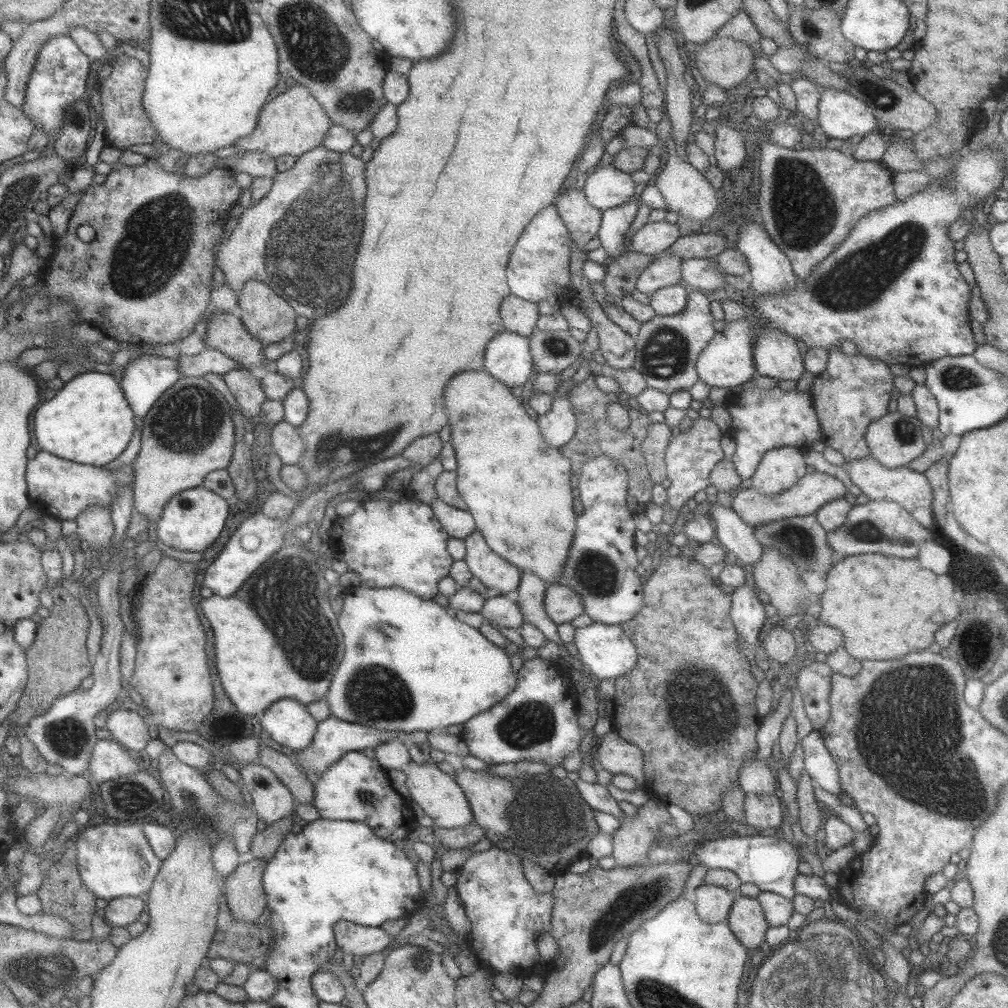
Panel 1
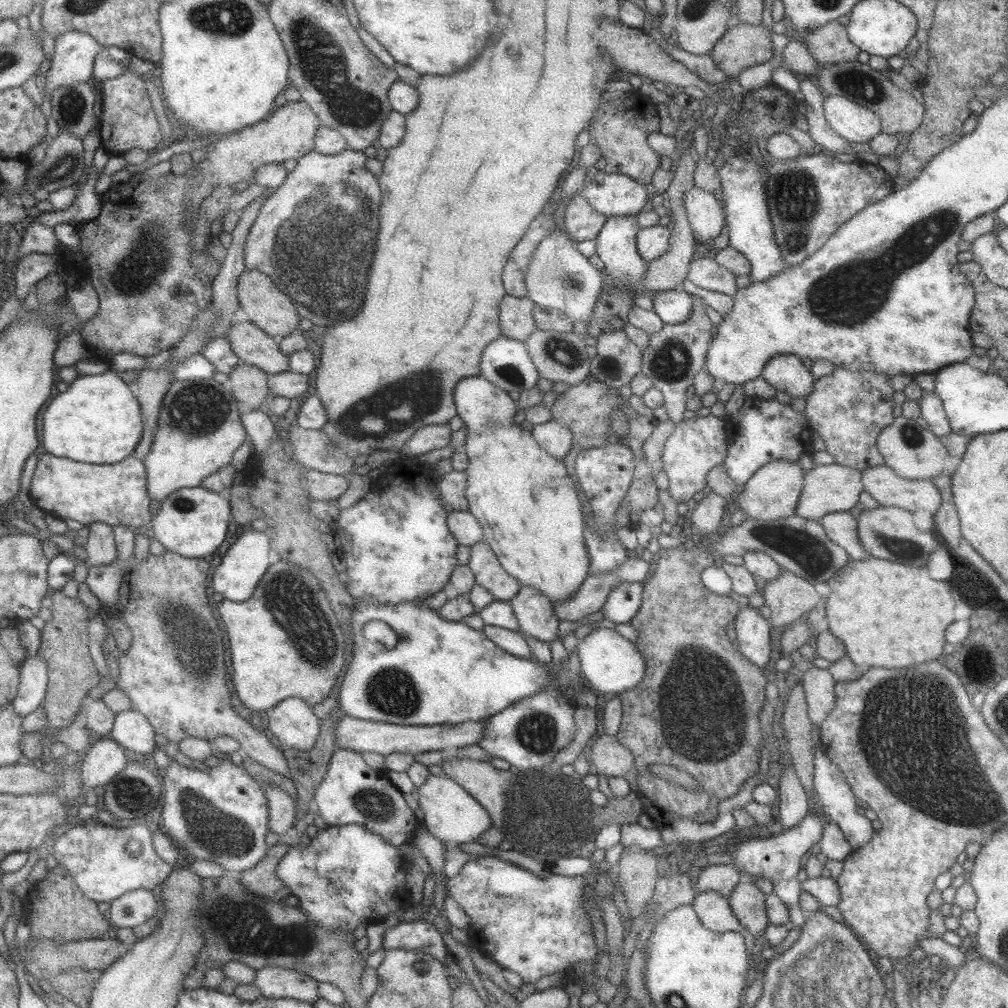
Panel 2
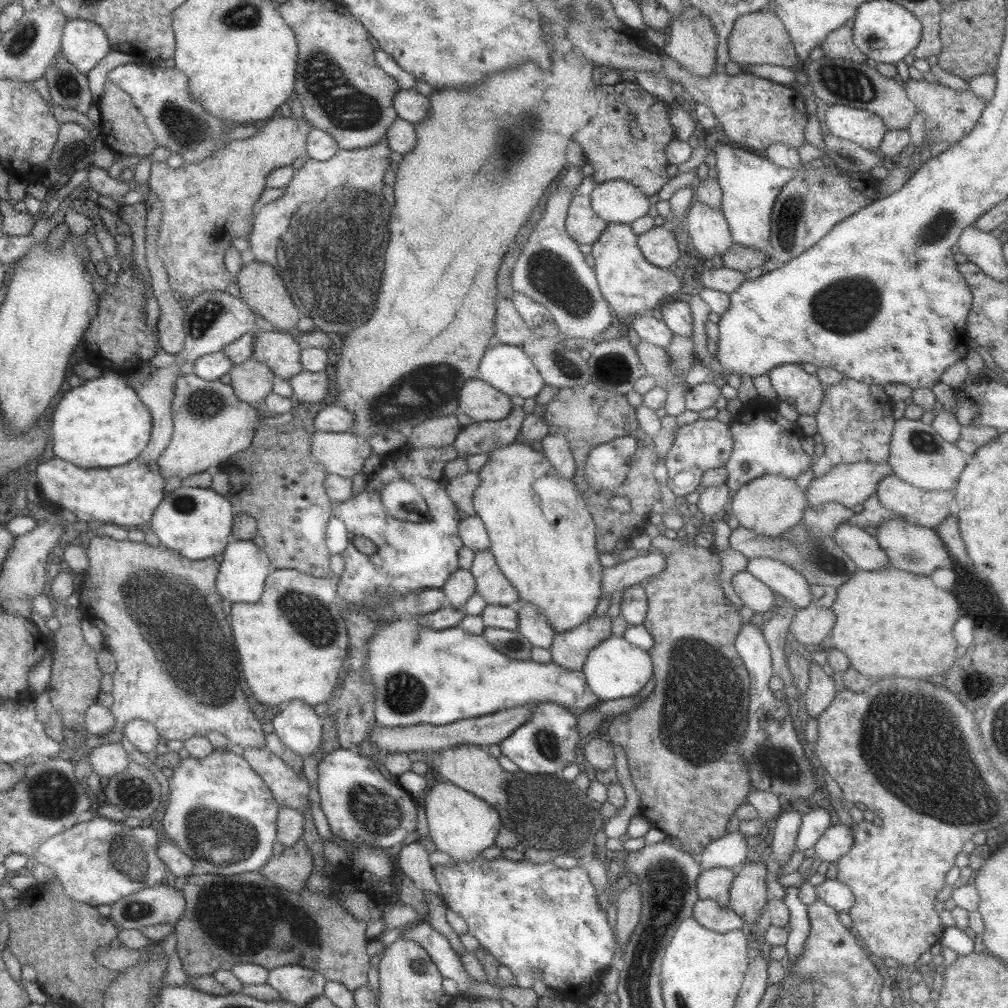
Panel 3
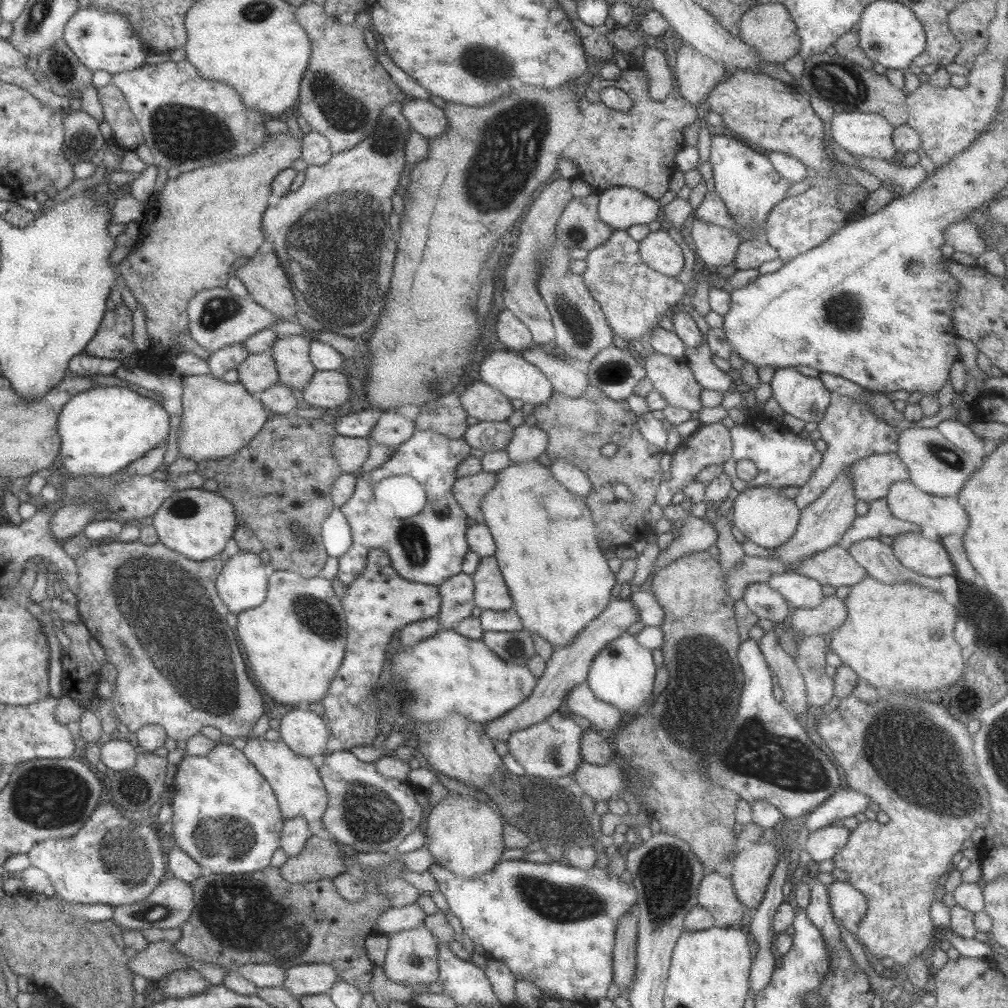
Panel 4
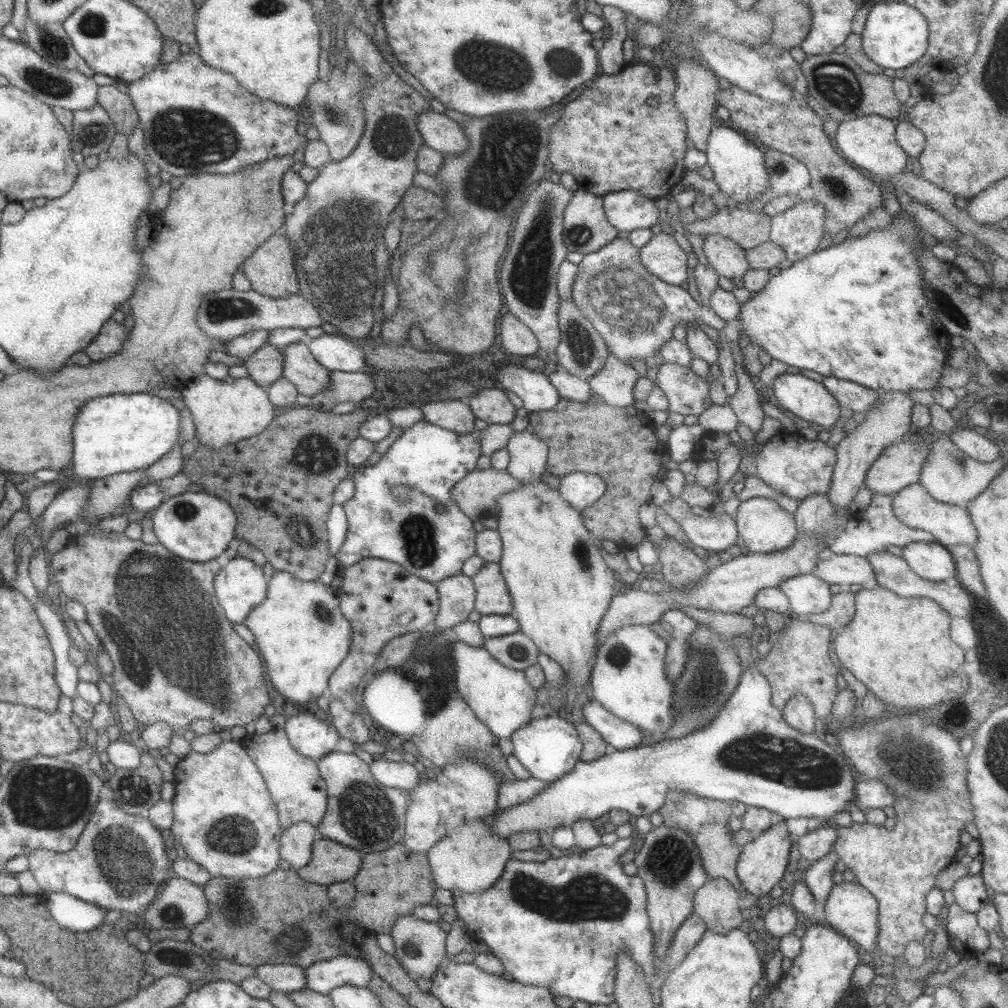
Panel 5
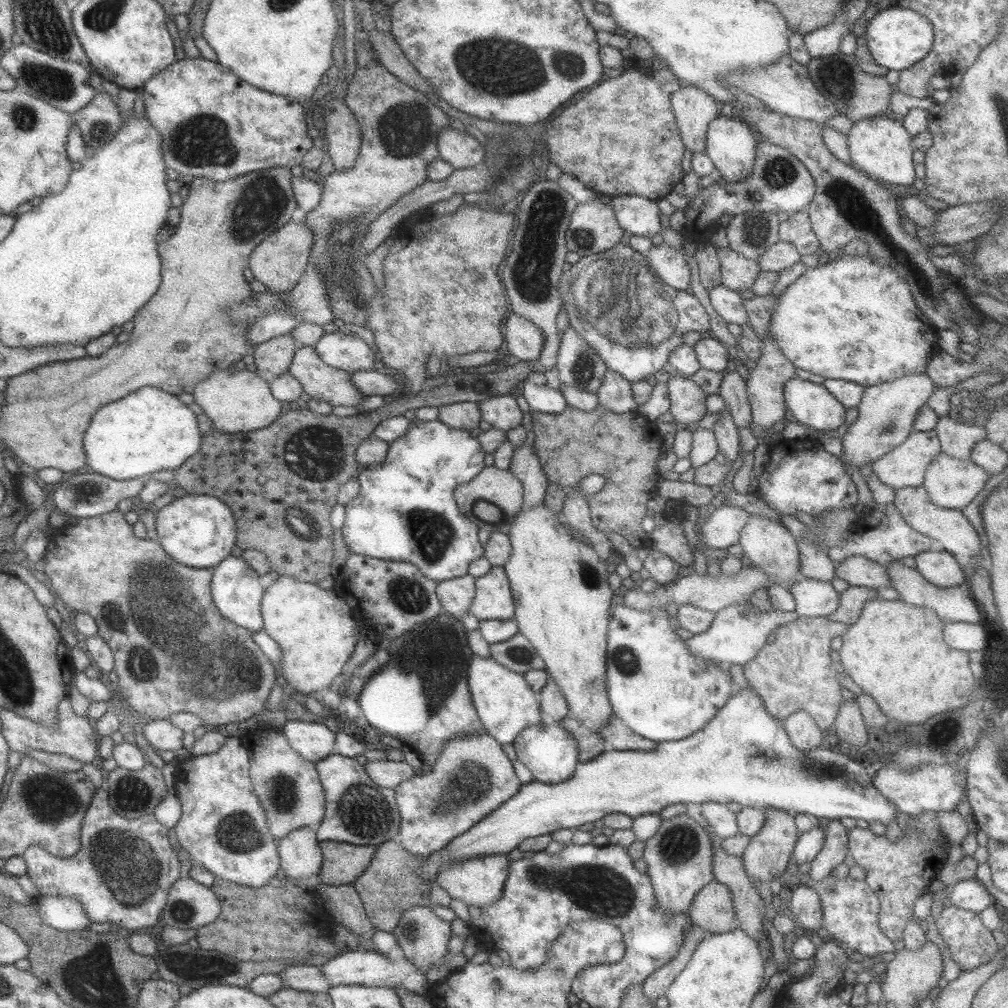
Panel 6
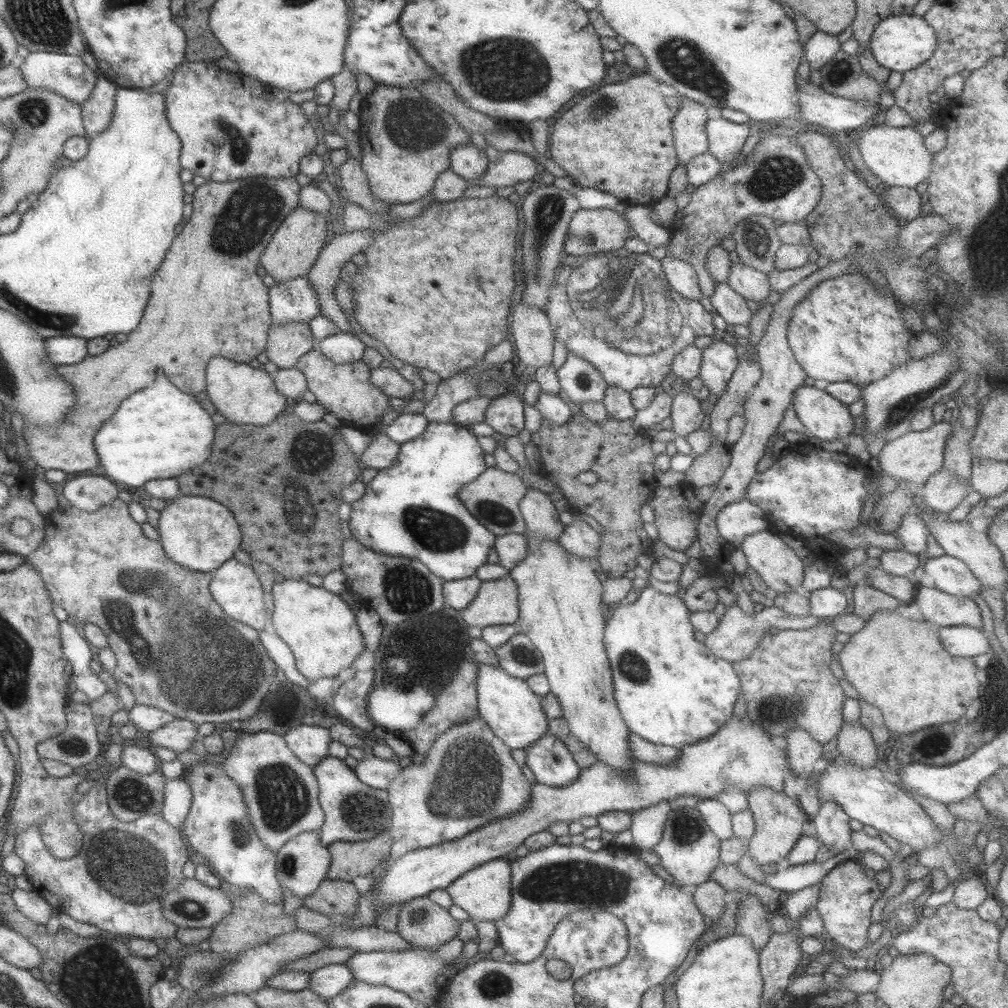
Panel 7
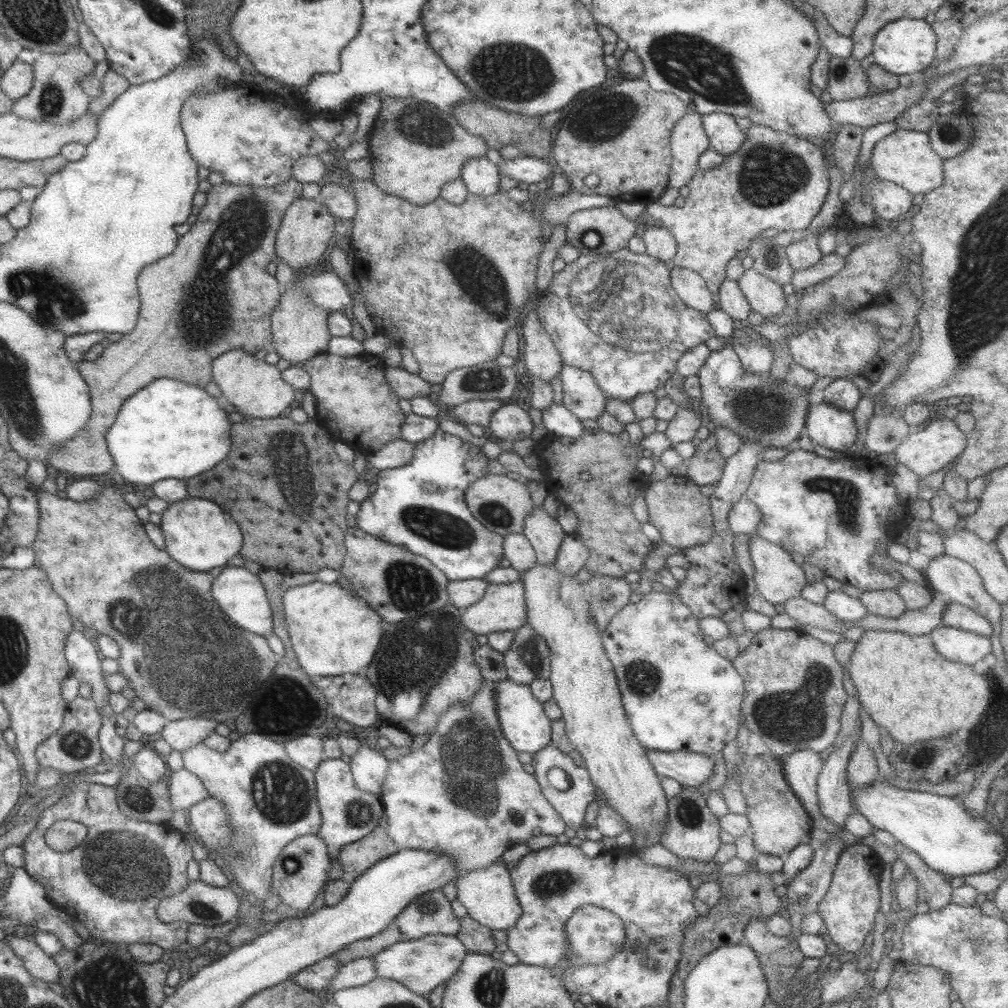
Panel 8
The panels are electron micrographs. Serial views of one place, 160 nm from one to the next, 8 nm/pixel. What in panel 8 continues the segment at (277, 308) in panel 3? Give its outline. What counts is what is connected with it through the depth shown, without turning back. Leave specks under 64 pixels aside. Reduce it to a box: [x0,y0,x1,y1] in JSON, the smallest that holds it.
[275,199,336,274]

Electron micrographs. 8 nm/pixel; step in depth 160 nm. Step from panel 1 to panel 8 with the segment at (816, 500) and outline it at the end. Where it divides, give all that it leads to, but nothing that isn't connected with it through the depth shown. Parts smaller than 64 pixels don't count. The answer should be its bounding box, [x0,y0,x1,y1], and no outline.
[895,416,967,478]

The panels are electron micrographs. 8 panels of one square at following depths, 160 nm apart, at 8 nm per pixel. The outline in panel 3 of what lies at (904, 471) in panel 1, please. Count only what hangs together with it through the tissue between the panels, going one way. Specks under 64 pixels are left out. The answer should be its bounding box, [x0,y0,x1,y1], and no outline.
[876,473,956,529]

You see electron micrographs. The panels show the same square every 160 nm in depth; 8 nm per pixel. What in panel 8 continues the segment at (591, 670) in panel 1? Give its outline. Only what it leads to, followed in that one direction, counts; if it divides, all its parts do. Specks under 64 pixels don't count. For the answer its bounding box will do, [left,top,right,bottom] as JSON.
[601,591,745,758]

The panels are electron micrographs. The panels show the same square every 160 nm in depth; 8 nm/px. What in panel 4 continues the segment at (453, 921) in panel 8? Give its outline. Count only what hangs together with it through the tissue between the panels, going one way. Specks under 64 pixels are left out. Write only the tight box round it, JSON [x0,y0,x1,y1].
[383,925,438,1004]

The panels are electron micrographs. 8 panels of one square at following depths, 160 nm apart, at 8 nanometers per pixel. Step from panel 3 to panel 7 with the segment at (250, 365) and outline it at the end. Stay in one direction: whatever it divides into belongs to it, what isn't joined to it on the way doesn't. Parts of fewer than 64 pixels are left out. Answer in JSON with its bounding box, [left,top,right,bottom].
[265,322,316,369]

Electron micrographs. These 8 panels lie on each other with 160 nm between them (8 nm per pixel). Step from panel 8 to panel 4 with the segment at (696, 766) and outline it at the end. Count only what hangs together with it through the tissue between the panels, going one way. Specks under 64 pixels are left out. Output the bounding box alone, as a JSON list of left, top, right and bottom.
[564,683,625,730]

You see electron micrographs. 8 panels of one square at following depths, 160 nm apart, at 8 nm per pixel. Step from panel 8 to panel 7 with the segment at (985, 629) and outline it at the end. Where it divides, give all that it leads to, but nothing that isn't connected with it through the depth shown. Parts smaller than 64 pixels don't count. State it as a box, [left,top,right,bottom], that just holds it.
[913,585,983,627]

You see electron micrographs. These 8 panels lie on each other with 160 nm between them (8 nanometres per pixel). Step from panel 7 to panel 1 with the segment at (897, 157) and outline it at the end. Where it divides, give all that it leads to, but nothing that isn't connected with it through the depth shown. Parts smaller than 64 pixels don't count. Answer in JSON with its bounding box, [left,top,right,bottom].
[817,88,878,141]

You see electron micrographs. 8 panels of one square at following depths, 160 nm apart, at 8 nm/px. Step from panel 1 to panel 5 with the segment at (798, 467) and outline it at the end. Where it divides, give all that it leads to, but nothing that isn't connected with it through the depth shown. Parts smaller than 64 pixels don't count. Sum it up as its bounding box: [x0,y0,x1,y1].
[733,497,799,553]

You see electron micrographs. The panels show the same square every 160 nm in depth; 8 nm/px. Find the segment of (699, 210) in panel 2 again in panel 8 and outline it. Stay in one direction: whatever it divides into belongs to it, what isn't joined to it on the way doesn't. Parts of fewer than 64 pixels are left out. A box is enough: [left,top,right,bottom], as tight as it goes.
[737,269,786,321]

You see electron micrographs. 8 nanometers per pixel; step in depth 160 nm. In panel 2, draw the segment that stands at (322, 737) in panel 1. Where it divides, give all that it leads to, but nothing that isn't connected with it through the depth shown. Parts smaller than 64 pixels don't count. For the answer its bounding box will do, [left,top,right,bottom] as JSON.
[333,716,483,757]

